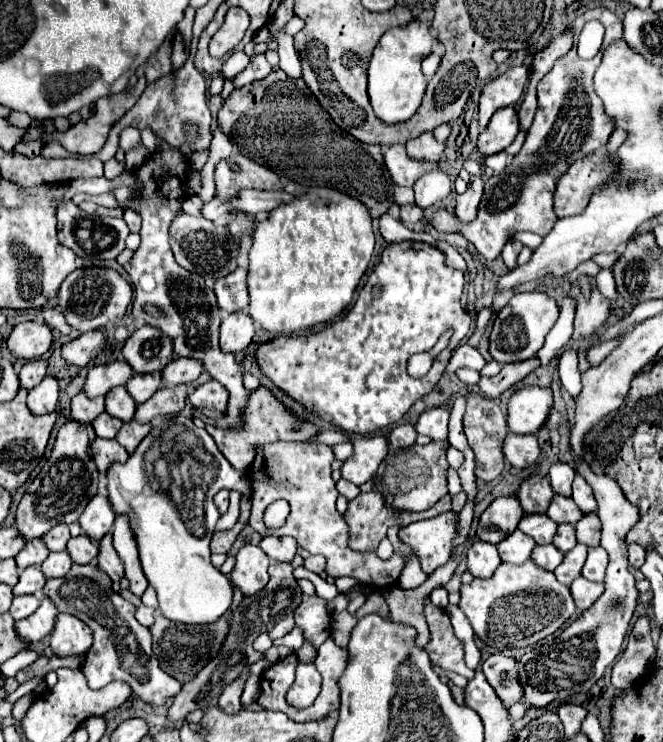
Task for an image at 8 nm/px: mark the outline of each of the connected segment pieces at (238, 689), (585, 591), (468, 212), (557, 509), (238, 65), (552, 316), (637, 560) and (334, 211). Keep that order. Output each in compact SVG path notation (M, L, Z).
M246 668L232 684L228 684L228 686L222 690L220 700L218 700L218 706L220 706L224 712L234 714L234 712L238 712L238 710L242 708L240 696L242 696L242 690L244 690L244 684L246 684L248 676L250 676L250 668Z
M582 576L576 578L570 586L570 592L574 596L574 602L580 610L586 610L590 608L598 598L600 594L604 592L604 584L596 584L596 582L590 582L590 580L584 580Z
M472 176L468 190L456 197L455 213L464 224L470 224L470 220L476 218L478 212L478 204L482 200L482 190L484 190L484 182L480 176Z
M554 496L552 504L546 512L556 524L576 524L584 514L580 512L580 508L574 504L572 498L564 498L564 496Z
M244 51L234 52L223 64L221 74L225 78L233 78L250 63L250 57Z
M535 290L533 292L516 293L510 298L510 302L498 312L498 318L494 320L492 334L490 334L490 354L494 360L508 364L508 362L520 362L526 358L536 356L536 352L542 348L546 334L552 330L552 326L558 320L558 304L548 294Z
M630 544L628 546L628 560L634 568L640 568L644 564L644 548L640 544Z
M312 186L292 202L280 204L268 212L268 218L258 222L252 238L254 244L248 254L250 266L246 278L250 292L250 316L272 334L302 332L340 314L350 304L374 252L374 230L368 206L344 192L322 190L322 186Z

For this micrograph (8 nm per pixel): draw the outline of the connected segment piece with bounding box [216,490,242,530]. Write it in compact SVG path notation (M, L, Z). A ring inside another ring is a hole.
M234 490L230 492L230 508L228 508L226 514L220 516L220 520L216 524L216 530L230 530L236 524L238 514L240 514L240 498L242 498L240 492L234 492Z

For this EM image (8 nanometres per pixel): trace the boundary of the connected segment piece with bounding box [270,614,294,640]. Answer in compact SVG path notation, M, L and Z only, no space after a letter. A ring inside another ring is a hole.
M292 614L292 616L284 616L284 618L270 630L270 638L274 640L274 638L280 638L280 636L288 634L288 632L292 630L292 626L294 626L294 614Z

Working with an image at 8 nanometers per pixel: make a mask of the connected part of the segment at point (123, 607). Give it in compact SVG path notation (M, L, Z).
M72 564L72 570L66 576L50 578L46 582L44 594L56 604L60 612L72 614L92 628L94 644L86 652L86 662L82 666L82 672L88 678L88 686L92 690L100 690L114 680L124 680L132 686L134 696L142 698L154 708L164 706L168 698L174 698L180 692L182 684L160 670L152 652L152 634L134 618L136 606L112 590L112 580L106 572L100 572L96 564Z

